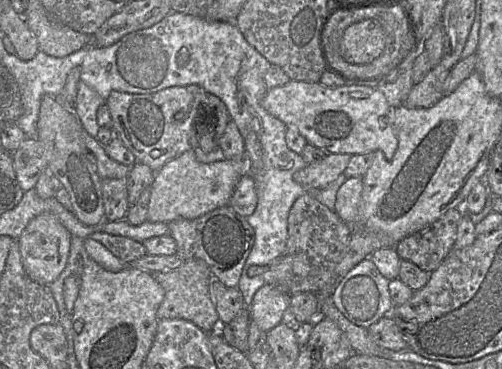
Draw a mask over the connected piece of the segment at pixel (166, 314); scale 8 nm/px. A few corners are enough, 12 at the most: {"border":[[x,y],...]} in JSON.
{"border":[[200,259],[152,273],[165,291],[158,319],[210,333],[220,319]]}

